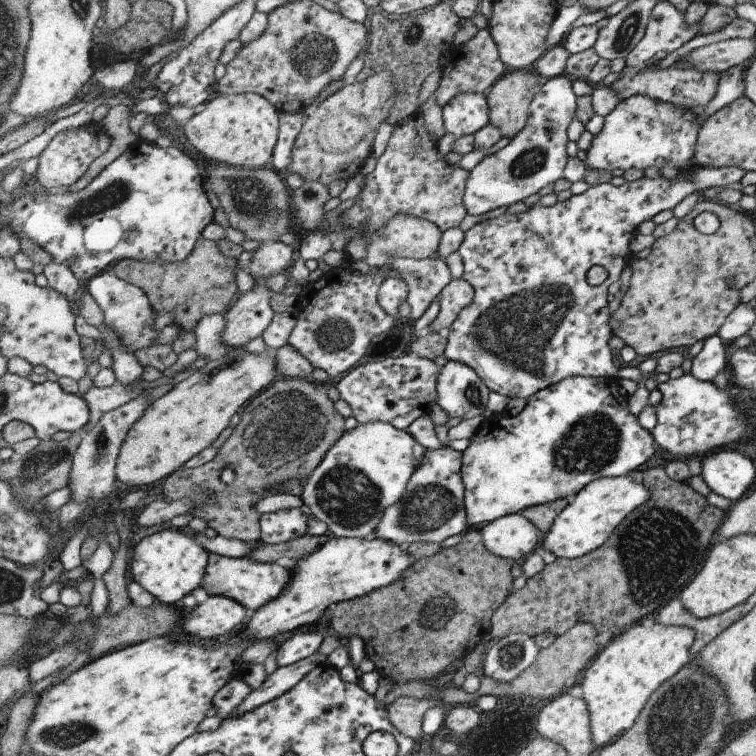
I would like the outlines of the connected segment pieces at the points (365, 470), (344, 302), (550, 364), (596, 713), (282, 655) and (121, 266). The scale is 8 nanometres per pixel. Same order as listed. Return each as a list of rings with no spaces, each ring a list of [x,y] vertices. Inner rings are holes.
[[[388,422],[359,424],[355,430],[345,431],[341,440],[327,452],[326,458],[308,478],[301,500],[310,509],[313,518],[326,524],[333,538],[366,539],[383,520],[385,510],[406,495],[407,484],[415,476],[415,470],[423,464],[427,450],[429,448],[425,448],[411,432],[399,430]]]
[[[349,261],[344,262],[340,267],[324,274],[316,283],[309,283],[300,294],[296,311],[298,326],[295,326],[289,343],[310,359],[315,368],[322,368],[330,377],[342,378],[357,367],[361,358],[367,354],[369,346],[373,344],[373,338],[395,328],[396,319],[389,312],[385,312],[379,302],[379,292],[386,280],[384,273],[381,268],[371,269],[371,272],[362,274],[353,270]]]
[[[693,164],[693,166],[695,167],[684,173],[677,172],[674,180],[667,180],[665,176],[660,175],[660,177],[656,178],[647,178],[643,176],[637,179],[637,181],[626,182],[626,184],[620,187],[604,183],[589,188],[581,195],[572,196],[565,202],[556,203],[552,207],[541,206],[541,204],[537,203],[530,210],[522,214],[509,214],[509,212],[507,212],[498,218],[483,220],[483,222],[479,222],[469,229],[466,232],[465,241],[460,249],[460,255],[464,262],[464,273],[462,276],[465,280],[471,282],[471,285],[475,288],[476,296],[473,303],[459,314],[459,317],[449,330],[449,334],[447,335],[448,343],[444,355],[447,360],[463,362],[463,364],[471,366],[471,368],[481,376],[481,380],[485,382],[487,388],[490,388],[491,392],[498,392],[510,398],[529,398],[536,392],[574,376],[607,377],[610,379],[612,379],[612,376],[617,376],[617,374],[619,374],[619,368],[615,366],[615,362],[613,362],[615,358],[613,358],[613,352],[611,352],[609,348],[609,338],[610,336],[614,336],[611,330],[612,314],[609,312],[609,286],[621,278],[623,268],[625,268],[627,264],[629,264],[630,259],[633,258],[629,244],[631,244],[631,240],[637,235],[637,228],[639,228],[643,222],[655,218],[659,212],[663,212],[663,210],[673,210],[675,205],[688,194],[705,190],[706,188],[713,188],[713,186],[737,182],[744,173],[742,168],[734,166],[719,168],[699,167],[695,164]],[[599,265],[605,268],[608,277],[601,285],[591,286],[591,284],[587,282],[587,272],[589,272],[593,266]]]
[[[655,618],[635,624],[627,632],[611,638],[581,681],[583,698],[592,714],[592,733],[597,748],[613,743],[635,726],[651,695],[689,660],[687,652],[691,642],[694,642],[691,627],[667,626]]]
[[[299,632],[286,640],[276,651],[277,668],[302,661],[318,652],[324,637],[317,632]]]
[[[201,238],[193,253],[183,261],[163,262],[163,260],[119,260],[109,271],[115,276],[142,289],[150,298],[151,306],[158,315],[173,314],[169,325],[180,332],[195,332],[197,324],[209,314],[227,314],[229,308],[240,294],[235,282],[233,269],[237,258],[227,257],[219,250],[219,244],[213,240]]]

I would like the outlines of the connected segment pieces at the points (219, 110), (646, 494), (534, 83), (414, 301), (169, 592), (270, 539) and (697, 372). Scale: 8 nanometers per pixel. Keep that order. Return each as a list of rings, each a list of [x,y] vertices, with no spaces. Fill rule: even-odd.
[[[215,93],[204,109],[199,109],[181,128],[191,147],[208,159],[231,166],[264,169],[271,166],[278,146],[280,114],[270,100],[256,93]]]
[[[630,475],[607,477],[591,482],[572,498],[570,505],[561,512],[554,526],[544,535],[541,549],[550,550],[557,558],[582,558],[607,544],[613,532],[650,499],[650,490],[635,482]]]
[[[534,67],[509,70],[487,92],[491,110],[489,124],[499,126],[503,137],[515,138],[527,126],[531,102],[545,82]]]
[[[440,257],[430,259],[393,258],[389,265],[409,286],[409,321],[412,324],[431,308],[431,304],[453,280],[449,266]]]
[[[165,529],[143,538],[135,546],[128,569],[130,578],[139,581],[157,602],[175,606],[195,588],[202,586],[209,558],[211,554],[203,544],[197,544],[189,535],[177,530]]]
[[[300,508],[279,510],[261,516],[261,540],[268,545],[285,544],[307,534],[309,518]]]
[[[719,336],[703,341],[701,350],[692,357],[690,375],[699,381],[712,381],[721,371],[726,371],[724,343]]]

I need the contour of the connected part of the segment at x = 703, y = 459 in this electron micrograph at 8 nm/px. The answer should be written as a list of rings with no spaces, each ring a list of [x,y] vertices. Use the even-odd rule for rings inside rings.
[[[717,449],[698,458],[700,475],[711,491],[730,501],[741,498],[753,482],[753,464],[732,449]]]

